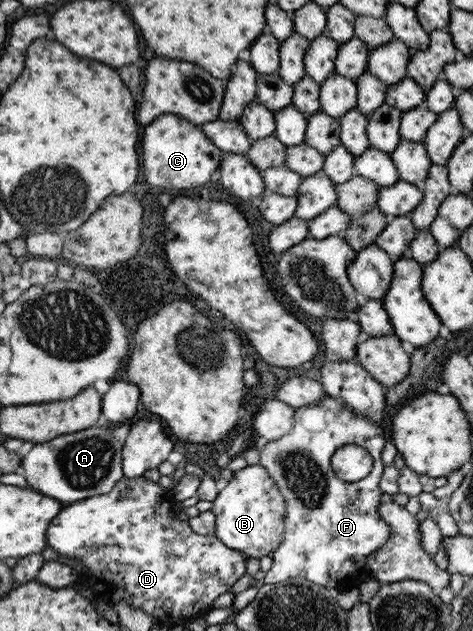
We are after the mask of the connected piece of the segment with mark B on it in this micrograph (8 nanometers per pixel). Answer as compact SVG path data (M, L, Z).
M259 464L246 465L244 468L234 471L232 478L220 488L211 503L212 507L209 511L215 519L215 538L218 538L225 546L242 552L246 558L260 559L267 555L270 556L283 541L284 499L278 491L274 479L270 478L268 471Z

